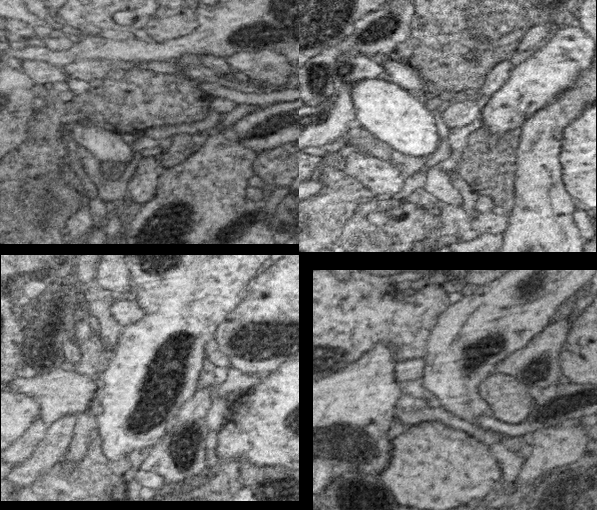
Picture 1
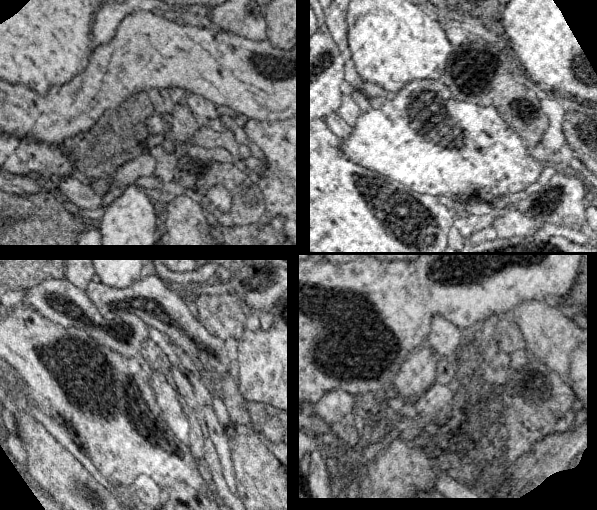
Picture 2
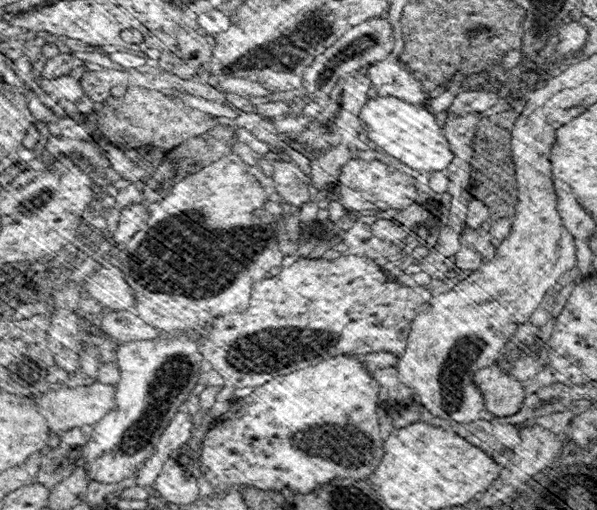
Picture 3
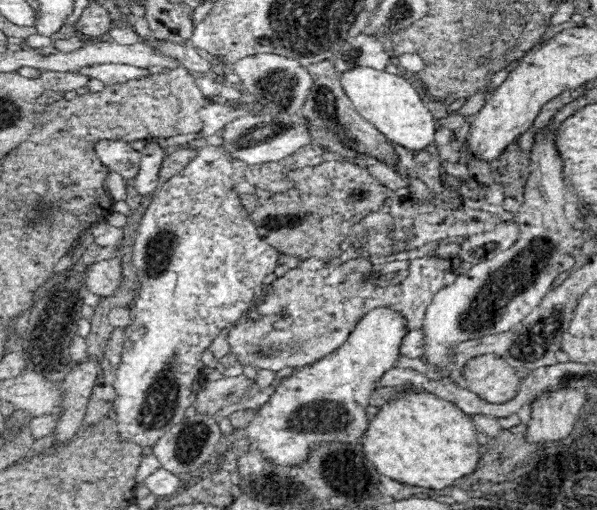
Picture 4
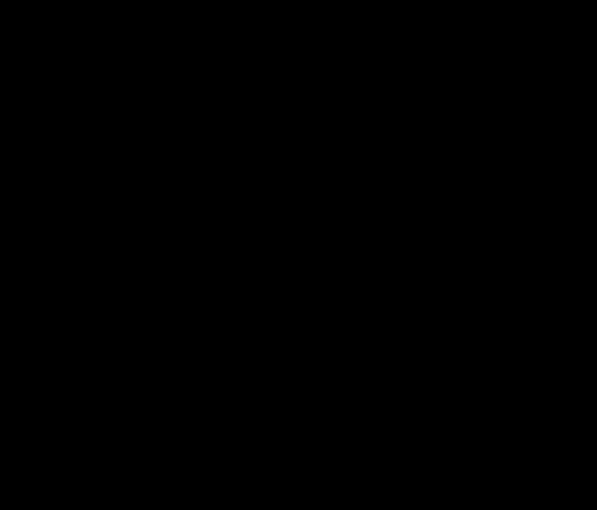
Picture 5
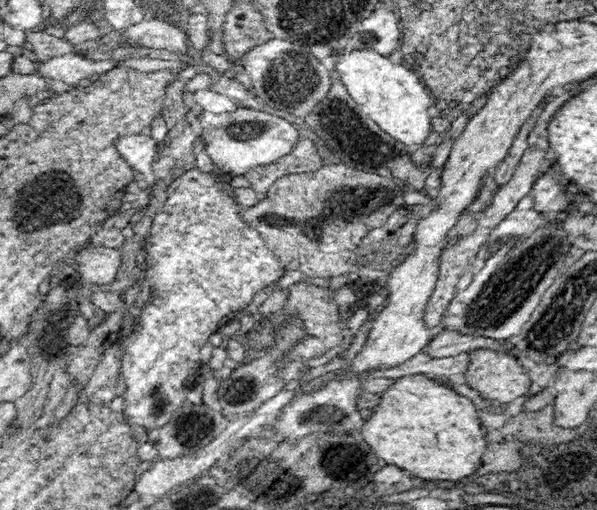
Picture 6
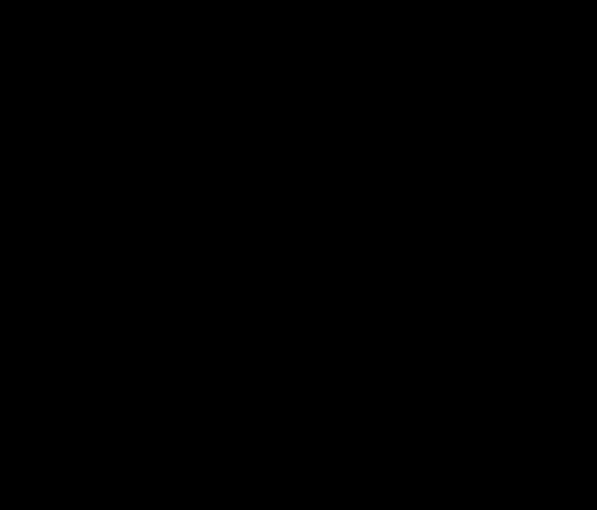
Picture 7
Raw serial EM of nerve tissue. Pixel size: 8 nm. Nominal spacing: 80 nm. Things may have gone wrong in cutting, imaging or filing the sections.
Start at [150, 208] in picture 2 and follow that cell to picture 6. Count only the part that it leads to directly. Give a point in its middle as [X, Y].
[396, 99]

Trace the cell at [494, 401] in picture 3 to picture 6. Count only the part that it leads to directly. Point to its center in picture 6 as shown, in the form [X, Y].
[495, 376]

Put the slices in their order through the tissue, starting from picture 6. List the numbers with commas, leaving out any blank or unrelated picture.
6, 4, 1, 2, 3

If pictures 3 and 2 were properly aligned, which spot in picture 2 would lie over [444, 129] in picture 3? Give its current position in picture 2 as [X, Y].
[111, 202]

